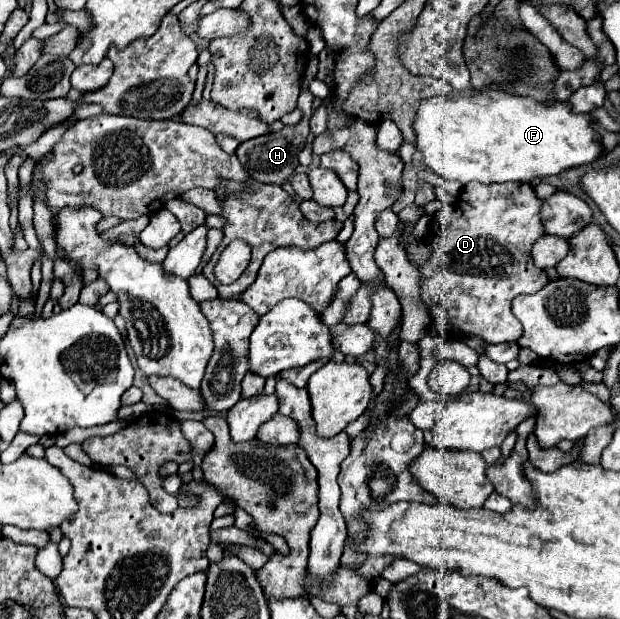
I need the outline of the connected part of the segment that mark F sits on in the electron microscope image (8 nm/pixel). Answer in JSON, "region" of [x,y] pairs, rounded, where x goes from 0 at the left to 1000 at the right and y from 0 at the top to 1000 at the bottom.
{"region":[[[803,144],[768,147],[765,153],[745,153],[739,160],[726,157],[694,157],[677,166],[668,189],[668,215],[671,215],[671,244],[681,250],[681,263],[706,279],[719,292],[739,292],[745,299],[758,292],[771,296],[813,296],[813,292],[839,292],[852,296],[861,286],[887,286],[926,267],[955,263],[971,234],[958,228],[961,199],[952,186],[923,183],[916,163],[900,166],[871,166],[858,157],[839,157]]]}

